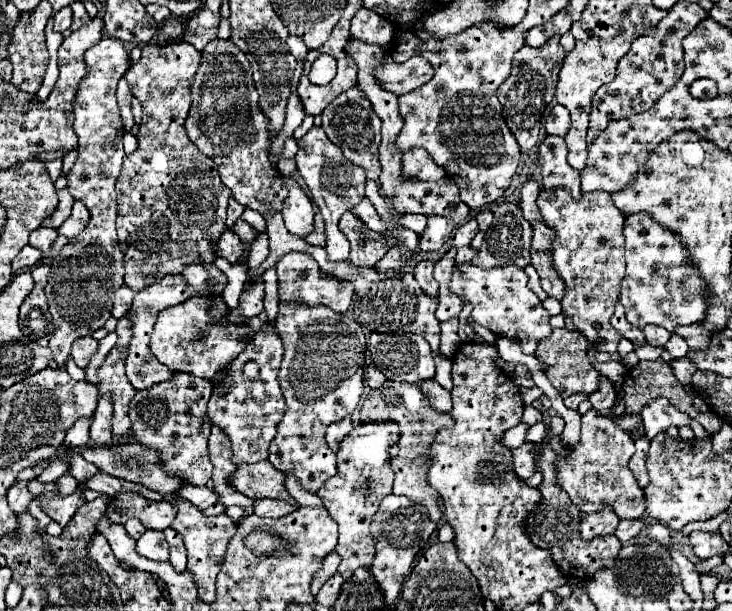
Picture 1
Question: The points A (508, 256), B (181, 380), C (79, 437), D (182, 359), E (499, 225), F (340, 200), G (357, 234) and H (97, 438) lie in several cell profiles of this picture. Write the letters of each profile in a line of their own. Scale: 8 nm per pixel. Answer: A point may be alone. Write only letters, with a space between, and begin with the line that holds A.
A E
B
C
D
F
G
H

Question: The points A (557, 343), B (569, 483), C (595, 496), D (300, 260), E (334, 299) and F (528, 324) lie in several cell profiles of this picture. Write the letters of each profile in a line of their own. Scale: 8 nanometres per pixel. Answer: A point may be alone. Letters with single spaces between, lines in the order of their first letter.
A
B C
D E
F

